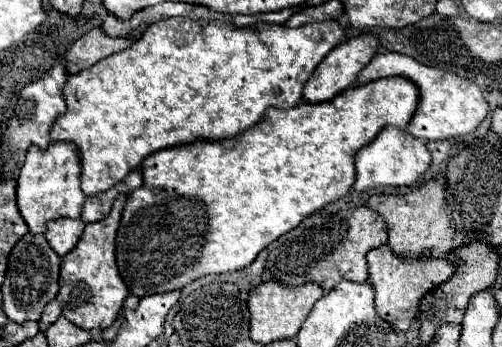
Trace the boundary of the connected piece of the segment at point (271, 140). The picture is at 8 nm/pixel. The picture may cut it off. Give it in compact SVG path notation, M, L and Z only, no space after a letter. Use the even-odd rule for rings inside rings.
M400 77L378 79L378 81L372 81L366 85L350 87L326 103L300 103L288 111L280 111L280 109L270 107L264 113L264 117L256 125L252 125L248 131L240 133L238 139L214 141L214 143L194 143L188 147L184 147L184 145L182 147L170 147L170 149L162 149L162 151L146 157L140 165L144 183L142 183L142 187L134 189L126 197L122 221L120 221L118 235L116 235L116 263L118 263L118 271L124 279L124 283L128 285L130 293L136 297L144 297L144 295L152 295L152 293L166 293L166 291L182 289L186 283L190 283L198 277L204 277L208 273L230 273L230 271L248 267L264 247L268 247L272 241L276 241L278 237L282 237L290 229L298 227L304 217L308 217L316 209L344 197L352 189L354 179L356 179L356 171L354 171L356 151L362 149L364 145L368 145L380 133L380 129L386 125L394 125L394 127L404 129L408 125L408 121L412 119L412 113L416 111L416 101L418 101L418 89L410 81L406 81L404 77L402 79Z

